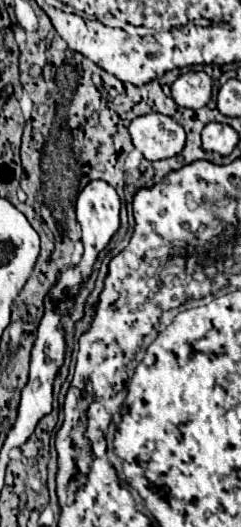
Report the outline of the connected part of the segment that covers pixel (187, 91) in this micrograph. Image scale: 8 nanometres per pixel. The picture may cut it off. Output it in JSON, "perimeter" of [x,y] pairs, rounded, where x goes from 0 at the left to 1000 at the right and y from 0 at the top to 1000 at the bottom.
{"perimeter":[[[784,135],[710,161],[710,180],[743,203],[851,203],[876,188],[876,146],[842,135]]]}

